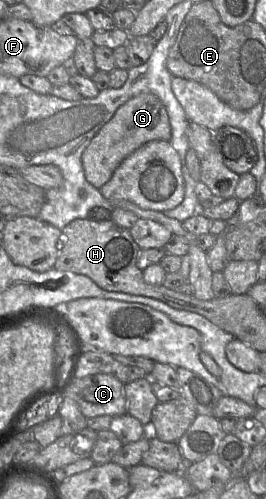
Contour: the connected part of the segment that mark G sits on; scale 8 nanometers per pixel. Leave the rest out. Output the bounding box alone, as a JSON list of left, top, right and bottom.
[82,93,171,189]

